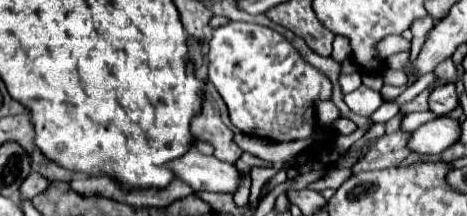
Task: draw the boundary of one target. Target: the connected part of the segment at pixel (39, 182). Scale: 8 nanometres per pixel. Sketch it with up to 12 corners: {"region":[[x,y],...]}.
{"region":[[33,172],[21,184],[21,198],[33,198],[49,186],[43,174]]}

